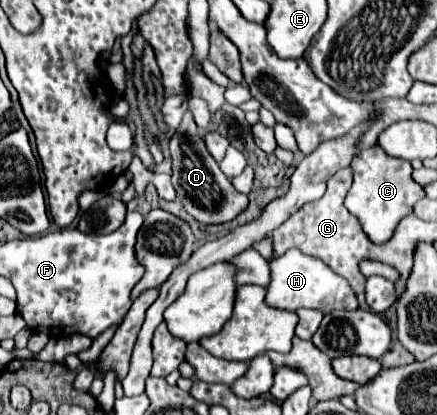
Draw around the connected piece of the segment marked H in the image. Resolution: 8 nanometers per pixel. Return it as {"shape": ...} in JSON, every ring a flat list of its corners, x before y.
{"shape":[[290,249,282,257,270,261,270,269,272,269,272,281,266,287,268,289,266,303,270,307,286,311,296,311,300,307,306,307,306,309,318,309,322,313,334,309,346,309,346,311,358,309,358,299,348,281,338,273,334,273,330,267,326,267,326,263,322,263,316,257,308,257,298,249]]}

